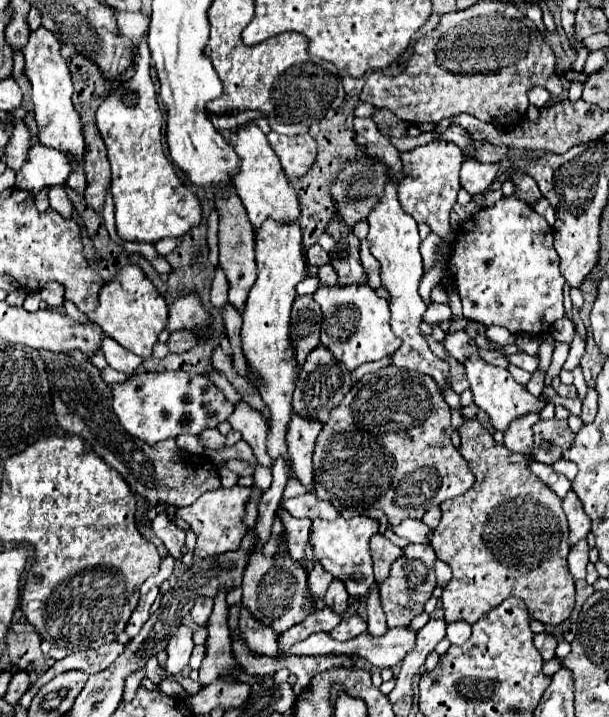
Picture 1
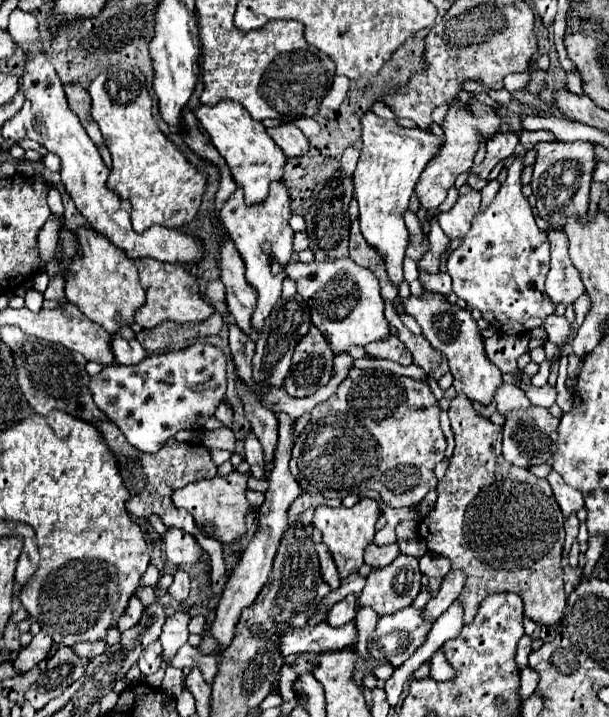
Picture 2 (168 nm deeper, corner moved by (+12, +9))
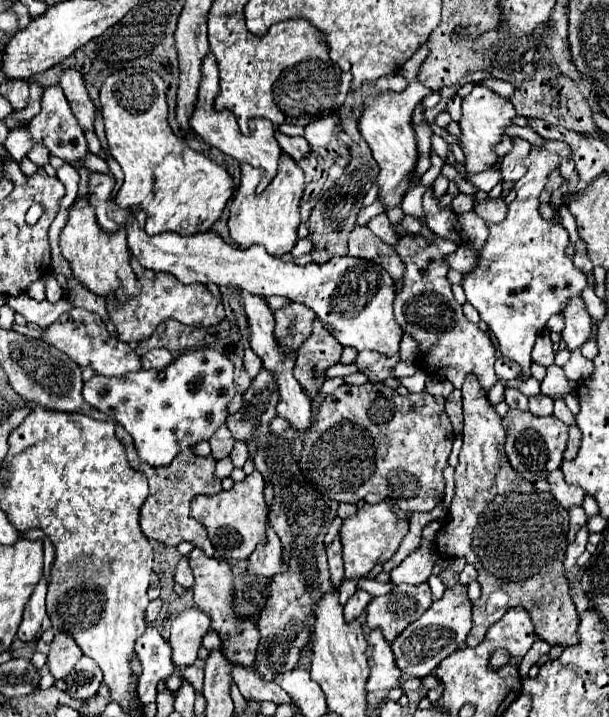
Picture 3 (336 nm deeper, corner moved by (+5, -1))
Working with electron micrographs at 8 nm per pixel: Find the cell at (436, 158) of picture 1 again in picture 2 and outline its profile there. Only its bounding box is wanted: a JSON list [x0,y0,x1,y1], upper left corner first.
[416,100,502,210]

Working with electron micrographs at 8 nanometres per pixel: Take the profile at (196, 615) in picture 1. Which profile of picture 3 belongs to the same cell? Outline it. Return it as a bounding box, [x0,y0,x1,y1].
[175,556,193,590]

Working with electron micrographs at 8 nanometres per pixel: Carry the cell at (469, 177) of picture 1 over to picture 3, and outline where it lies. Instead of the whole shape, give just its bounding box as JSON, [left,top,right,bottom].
[501,138,531,182]

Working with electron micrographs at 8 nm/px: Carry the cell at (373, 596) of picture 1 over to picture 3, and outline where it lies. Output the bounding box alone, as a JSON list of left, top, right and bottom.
[367,630,401,692]

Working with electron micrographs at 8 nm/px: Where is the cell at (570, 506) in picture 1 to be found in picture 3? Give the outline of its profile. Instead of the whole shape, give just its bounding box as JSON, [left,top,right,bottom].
[547,470,585,508]

